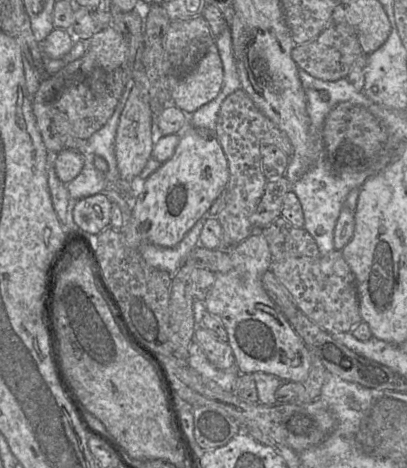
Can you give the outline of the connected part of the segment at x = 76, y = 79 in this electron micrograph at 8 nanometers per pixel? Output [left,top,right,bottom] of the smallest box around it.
[32,52,129,154]

